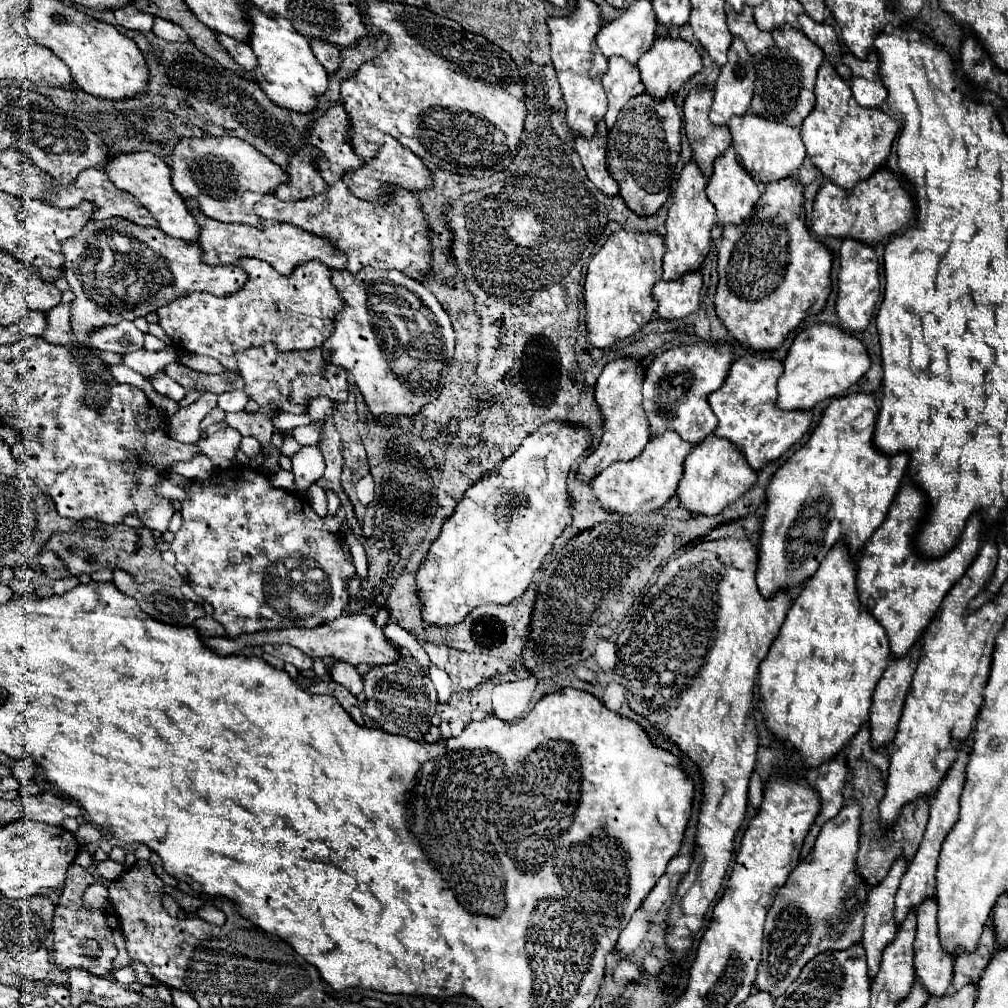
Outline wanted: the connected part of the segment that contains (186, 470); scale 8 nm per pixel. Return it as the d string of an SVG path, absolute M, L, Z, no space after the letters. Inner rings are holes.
M197 454L187 462L177 462L169 468L169 474L181 474L185 478L209 478L215 472L213 462L205 454Z

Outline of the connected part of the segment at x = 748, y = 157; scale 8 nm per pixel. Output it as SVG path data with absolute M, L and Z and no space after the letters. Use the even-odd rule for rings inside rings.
M745 114L745 116L733 116L729 120L729 130L733 136L733 150L737 152L739 164L753 176L755 182L769 184L773 180L789 178L791 174L797 174L805 160L805 146L801 142L799 130L787 126L787 124L777 124L769 122L765 118L759 118L755 114Z

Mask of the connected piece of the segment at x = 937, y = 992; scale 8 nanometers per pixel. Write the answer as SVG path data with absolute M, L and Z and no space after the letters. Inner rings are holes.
M931 896L917 908L917 938L915 938L915 974L931 996L943 996L953 978L953 954L941 948L937 932L937 900Z

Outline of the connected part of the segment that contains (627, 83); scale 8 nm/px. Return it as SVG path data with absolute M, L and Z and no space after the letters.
M621 56L609 58L609 68L603 74L603 88L609 98L609 110L605 114L607 128L611 128L615 124L615 118L627 100L645 92L643 82L639 78L639 70L633 68Z

